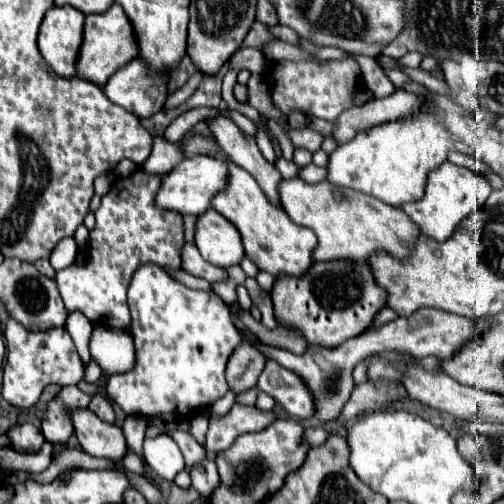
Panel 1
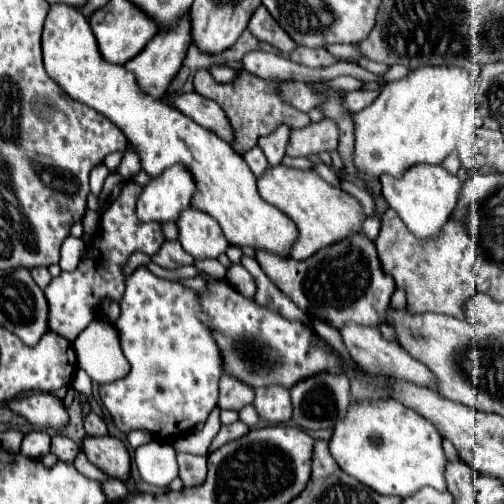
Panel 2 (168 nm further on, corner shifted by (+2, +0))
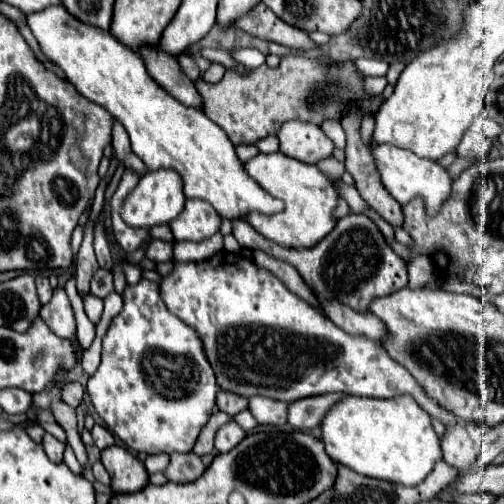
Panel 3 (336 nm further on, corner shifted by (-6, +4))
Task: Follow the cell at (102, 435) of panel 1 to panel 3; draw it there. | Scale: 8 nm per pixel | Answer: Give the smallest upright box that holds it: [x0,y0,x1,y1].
[102,445,148,495]

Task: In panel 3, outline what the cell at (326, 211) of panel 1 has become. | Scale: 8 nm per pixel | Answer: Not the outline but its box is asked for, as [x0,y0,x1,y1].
[244,151,338,247]

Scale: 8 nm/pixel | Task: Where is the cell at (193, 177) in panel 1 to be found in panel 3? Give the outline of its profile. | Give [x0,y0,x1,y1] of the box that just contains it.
[120,169,184,229]

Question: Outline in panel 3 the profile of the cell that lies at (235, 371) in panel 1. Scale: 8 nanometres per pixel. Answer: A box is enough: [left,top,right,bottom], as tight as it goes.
[216,391,248,417]

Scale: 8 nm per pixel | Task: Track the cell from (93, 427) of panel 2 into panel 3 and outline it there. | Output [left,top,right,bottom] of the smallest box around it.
[92,425,116,451]

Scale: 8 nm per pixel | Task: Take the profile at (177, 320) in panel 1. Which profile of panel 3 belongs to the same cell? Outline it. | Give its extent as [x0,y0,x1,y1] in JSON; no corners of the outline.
[88,279,216,453]

